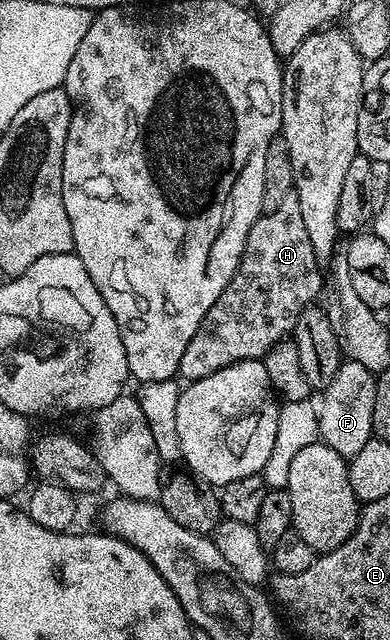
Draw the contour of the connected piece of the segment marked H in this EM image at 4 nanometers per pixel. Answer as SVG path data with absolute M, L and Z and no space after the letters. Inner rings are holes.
M295 194L288 195L282 205L278 205L278 209L264 211L254 221L230 285L226 285L222 297L210 305L210 313L206 313L198 325L198 333L190 337L190 345L186 345L186 353L182 353L179 378L191 381L210 377L210 373L218 373L218 369L226 369L226 365L247 359L263 359L273 345L285 342L295 332L302 309L317 302L316 294L324 287L320 271L322 264L314 257L314 245L310 245L310 237L306 234L302 209L298 209Z

